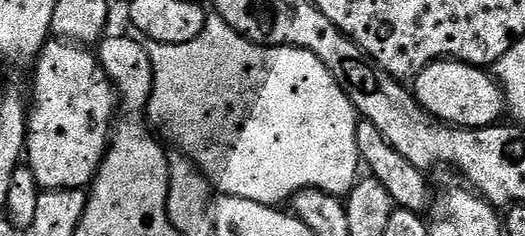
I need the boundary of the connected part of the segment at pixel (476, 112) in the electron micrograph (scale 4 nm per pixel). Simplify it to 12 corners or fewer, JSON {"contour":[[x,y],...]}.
{"contour":[[445,59],[414,79],[424,110],[481,129],[506,113],[499,81]]}

